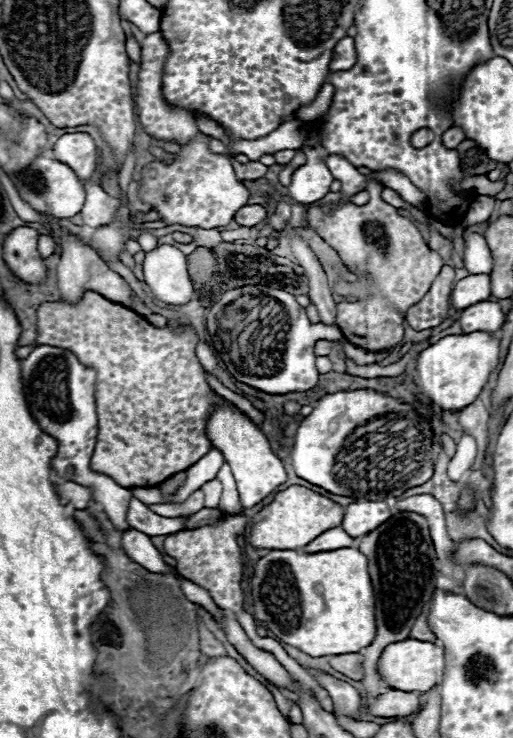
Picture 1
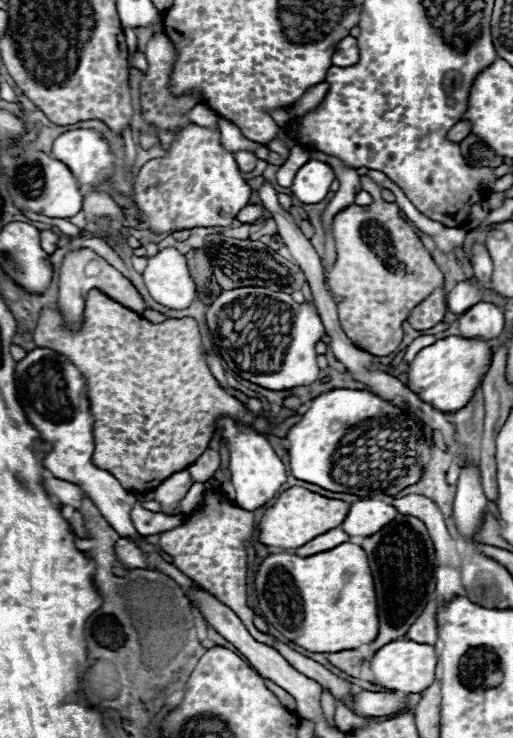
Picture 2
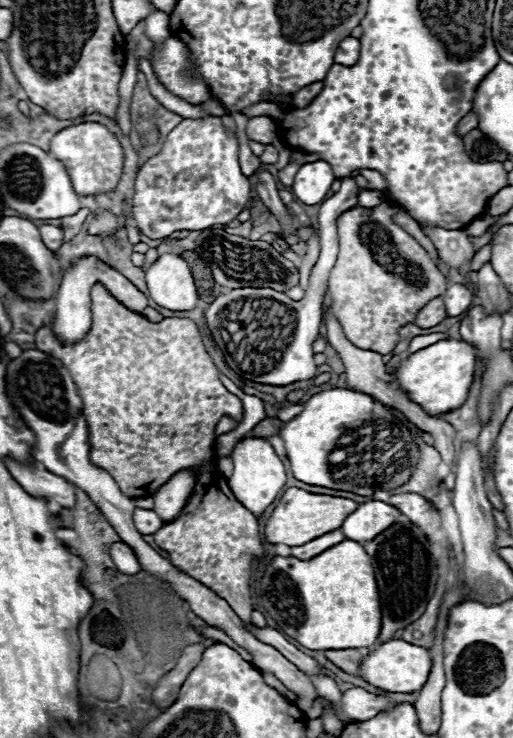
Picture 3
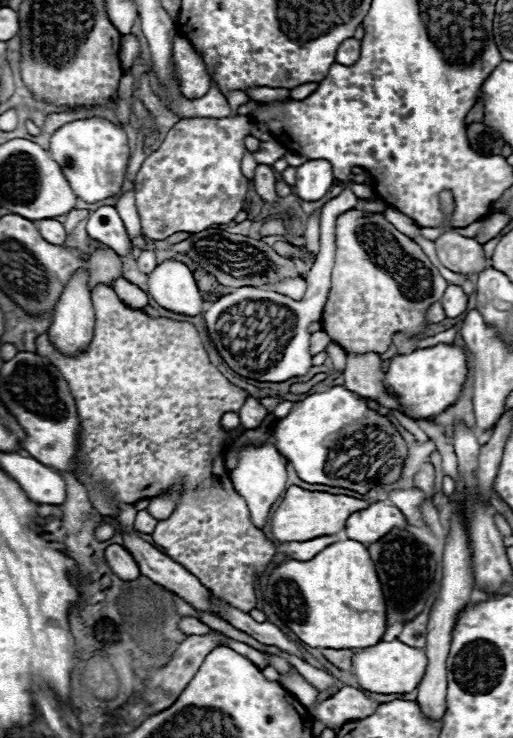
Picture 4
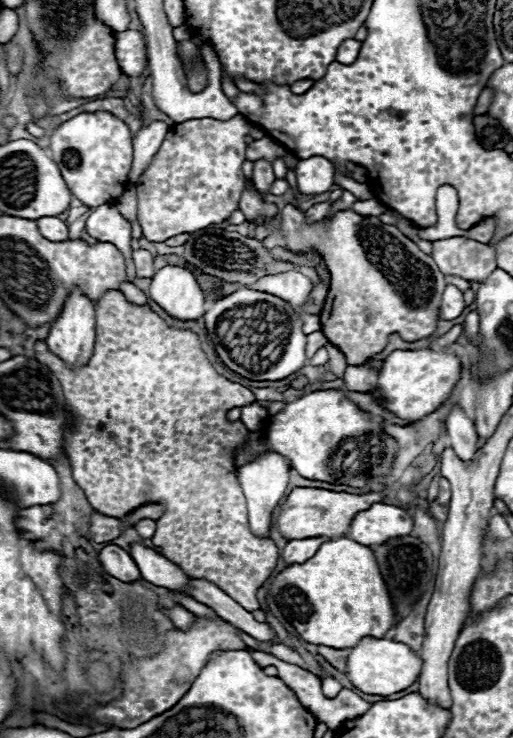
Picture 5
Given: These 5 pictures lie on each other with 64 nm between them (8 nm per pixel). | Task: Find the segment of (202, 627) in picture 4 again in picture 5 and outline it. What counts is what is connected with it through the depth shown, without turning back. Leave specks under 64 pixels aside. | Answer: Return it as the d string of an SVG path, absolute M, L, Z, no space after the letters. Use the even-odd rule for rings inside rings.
M170 608L168 610L168 616L172 616L172 622L176 624L176 628L180 628L180 630L190 630L192 628L192 624L194 624L194 616L192 616L192 612L188 612L188 610L184 610L184 608Z

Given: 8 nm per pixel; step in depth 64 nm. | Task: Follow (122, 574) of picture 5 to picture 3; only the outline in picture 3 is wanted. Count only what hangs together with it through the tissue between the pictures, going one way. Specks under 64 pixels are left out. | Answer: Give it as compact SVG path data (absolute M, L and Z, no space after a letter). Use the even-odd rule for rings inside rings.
M114 542L112 548L110 548L110 554L112 554L112 560L114 560L116 568L124 574L136 574L142 568L134 550L124 542Z

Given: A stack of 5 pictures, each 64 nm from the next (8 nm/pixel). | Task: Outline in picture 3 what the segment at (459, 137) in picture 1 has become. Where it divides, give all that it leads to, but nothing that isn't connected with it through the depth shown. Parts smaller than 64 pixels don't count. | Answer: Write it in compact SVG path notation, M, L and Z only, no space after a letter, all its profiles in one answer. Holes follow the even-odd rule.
M466 114L460 122L458 122L458 126L456 126L456 134L458 136L466 136L472 128L476 128L478 126L478 118L476 118L476 114Z

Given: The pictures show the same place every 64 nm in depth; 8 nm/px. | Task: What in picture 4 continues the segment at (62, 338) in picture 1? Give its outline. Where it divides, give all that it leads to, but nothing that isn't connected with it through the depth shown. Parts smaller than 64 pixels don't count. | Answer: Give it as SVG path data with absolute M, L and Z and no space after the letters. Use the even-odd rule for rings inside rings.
M98 284L92 290L92 302L96 310L96 326L92 342L86 346L84 352L78 352L76 356L64 356L52 346L48 332L36 338L36 352L40 356L46 356L48 360L52 360L52 364L56 364L56 368L60 368L62 376L70 384L70 392L78 406L78 416L84 428L78 452L78 460L82 462L82 474L78 474L78 480L88 488L94 508L104 516L112 516L116 508L106 502L106 496L100 490L92 488L94 482L108 482L114 496L118 500L124 500L126 504L134 504L144 498L154 498L172 488L172 484L182 482L184 486L178 506L168 520L156 526L152 534L154 540L160 542L158 546L162 546L164 552L170 554L174 562L182 564L218 598L226 600L228 604L232 604L242 612L250 612L256 606L254 578L264 572L276 548L272 540L268 540L264 532L252 524L244 500L232 488L230 474L224 466L224 450L226 450L226 438L236 430L226 432L220 428L222 414L240 412L248 392L238 386L232 386L218 372L218 368L210 362L196 328L190 322L178 322L170 318L150 318L142 310L132 310L106 284Z

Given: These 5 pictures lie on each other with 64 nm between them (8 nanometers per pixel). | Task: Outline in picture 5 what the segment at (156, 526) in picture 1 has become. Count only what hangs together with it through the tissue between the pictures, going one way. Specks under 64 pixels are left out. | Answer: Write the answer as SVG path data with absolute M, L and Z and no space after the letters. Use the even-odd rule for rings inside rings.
M144 518L144 520L138 520L138 522L134 524L134 528L138 530L138 534L140 534L142 538L152 538L154 528L156 528L156 522L150 520L150 518Z

